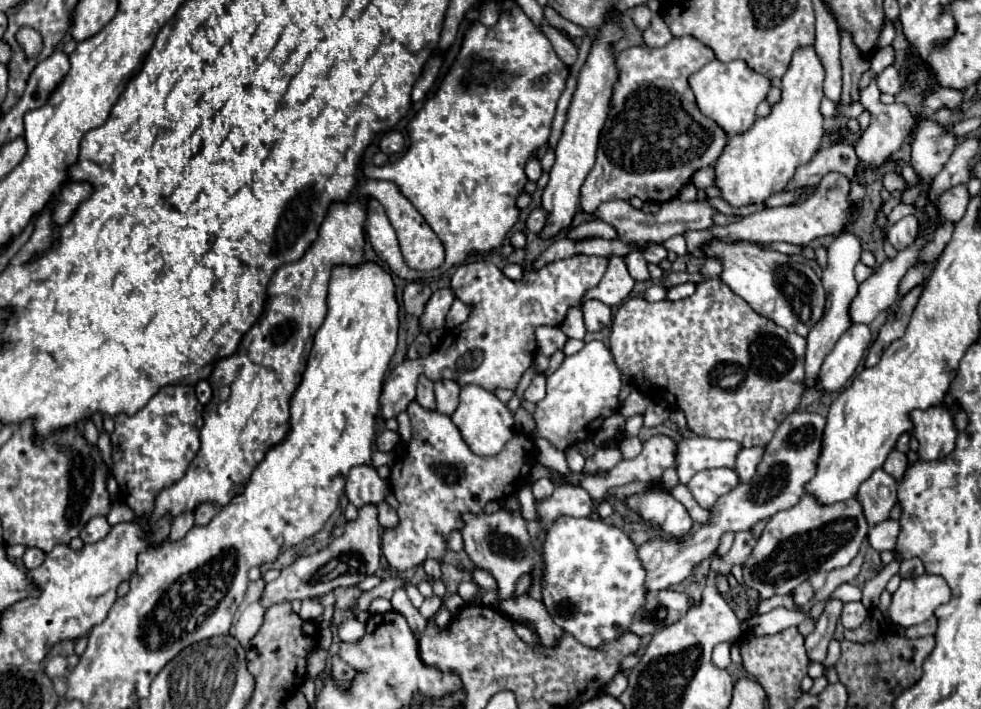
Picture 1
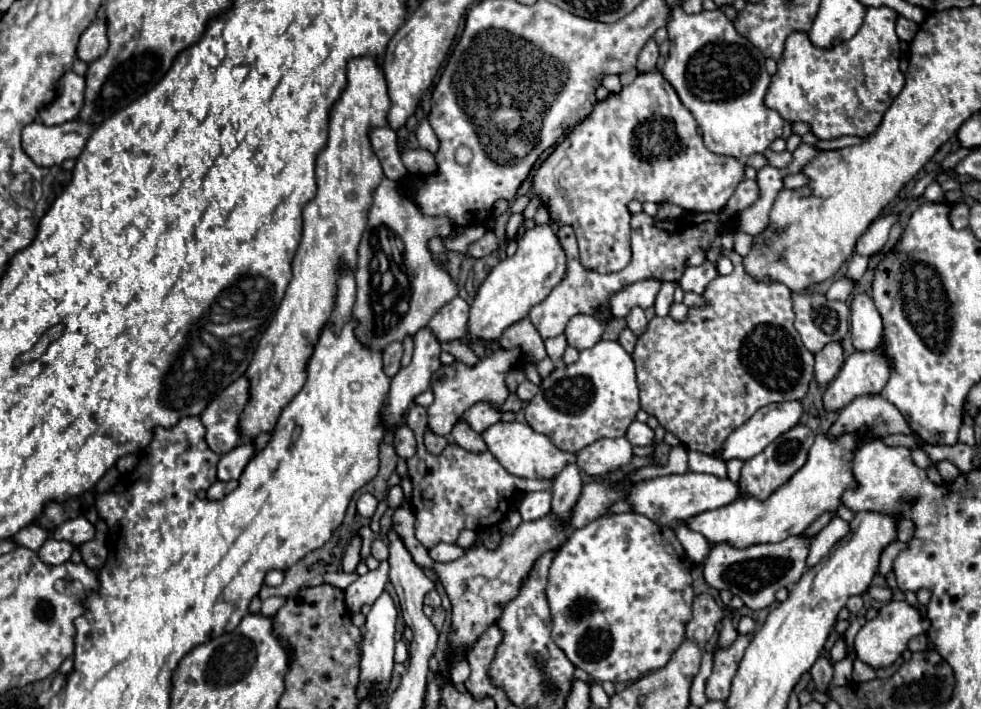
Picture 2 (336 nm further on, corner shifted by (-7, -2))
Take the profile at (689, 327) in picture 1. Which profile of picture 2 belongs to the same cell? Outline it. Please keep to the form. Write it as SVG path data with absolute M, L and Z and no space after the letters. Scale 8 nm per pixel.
M721 247L722 256L727 256L734 263L734 273L726 275L726 277L716 277L712 281L712 285L708 285L708 289L704 291L704 299L706 305L700 309L690 309L690 315L684 323L676 323L672 317L654 317L648 323L648 329L638 337L636 349L632 353L632 359L636 363L636 375L638 375L638 389L640 389L640 407L648 413L654 415L658 419L658 423L674 433L690 451L700 451L706 455L712 455L712 449L716 449L716 445L720 445L720 441L724 441L724 437L728 437L728 433L732 433L732 429L738 429L740 425L744 425L744 421L748 421L760 407L770 405L770 403L778 403L778 401L794 401L794 399L802 399L808 391L808 385L812 381L812 369L814 369L814 355L808 353L808 349L804 347L798 331L794 329L794 309L792 309L792 291L786 285L780 283L772 283L772 281L754 281L752 277L746 275L742 263L740 263L740 255L735 251L728 251Z

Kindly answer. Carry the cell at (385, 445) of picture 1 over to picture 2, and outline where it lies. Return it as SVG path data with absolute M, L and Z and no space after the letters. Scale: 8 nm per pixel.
M402 425L400 429L396 429L394 449L402 459L410 459L416 453L416 441L414 441L414 433L410 431L410 427Z

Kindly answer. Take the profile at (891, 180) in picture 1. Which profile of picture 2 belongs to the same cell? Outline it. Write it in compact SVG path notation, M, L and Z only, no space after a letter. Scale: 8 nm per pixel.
M938 183L928 185L928 187L926 187L926 191L924 191L926 201L944 201L944 195L946 195L946 191L944 191Z

